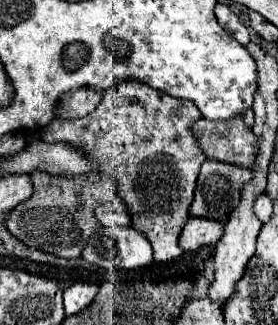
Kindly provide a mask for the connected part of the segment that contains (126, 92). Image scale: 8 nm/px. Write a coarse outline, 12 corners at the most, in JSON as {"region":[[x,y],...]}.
{"region":[[143,83],[53,119],[117,181],[155,261],[181,255],[201,113]]}

